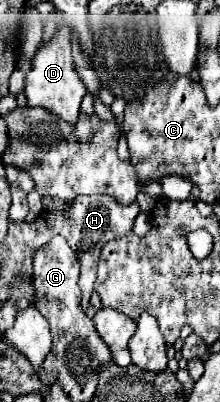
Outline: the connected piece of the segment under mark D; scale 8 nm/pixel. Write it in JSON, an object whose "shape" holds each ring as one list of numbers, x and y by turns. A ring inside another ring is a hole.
{"shape":[[60,25,52,41,42,43,36,55,32,57,32,71,26,73,26,99,28,105,32,107,44,107,52,111,54,115,62,117,70,125,76,125,78,113,80,113,80,103,82,97,88,93,86,85,82,83,80,75,76,73,74,67,74,57,72,57,72,45,70,45,70,27]]}

